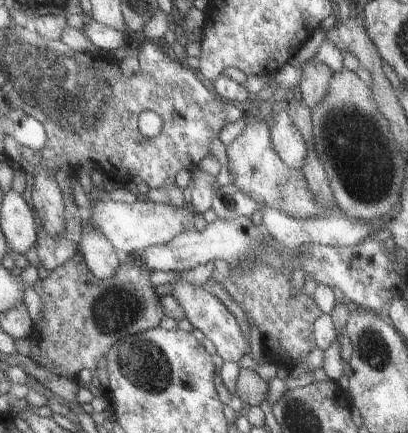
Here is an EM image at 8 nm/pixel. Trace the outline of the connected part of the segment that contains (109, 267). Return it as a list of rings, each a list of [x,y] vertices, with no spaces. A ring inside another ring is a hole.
[[[83,225],[81,231],[78,243],[79,252],[82,254],[88,271],[100,281],[112,277],[116,267],[120,265],[121,256],[98,231],[90,229],[88,225]]]

